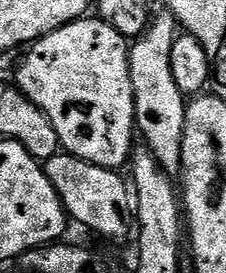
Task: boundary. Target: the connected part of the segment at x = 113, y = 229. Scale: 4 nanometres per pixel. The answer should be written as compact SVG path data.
M57 153L43 162L47 180L55 188L59 200L65 205L65 213L81 226L102 234L105 238L117 242L120 238L130 237L131 219L135 210L131 205L131 186L120 178L117 170L108 170L102 166L91 164L74 154Z

